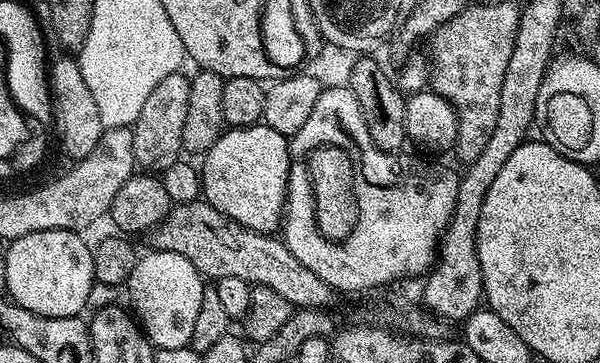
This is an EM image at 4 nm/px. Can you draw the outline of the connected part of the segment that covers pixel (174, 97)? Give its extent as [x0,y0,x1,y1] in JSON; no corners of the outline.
[131,71,190,174]

